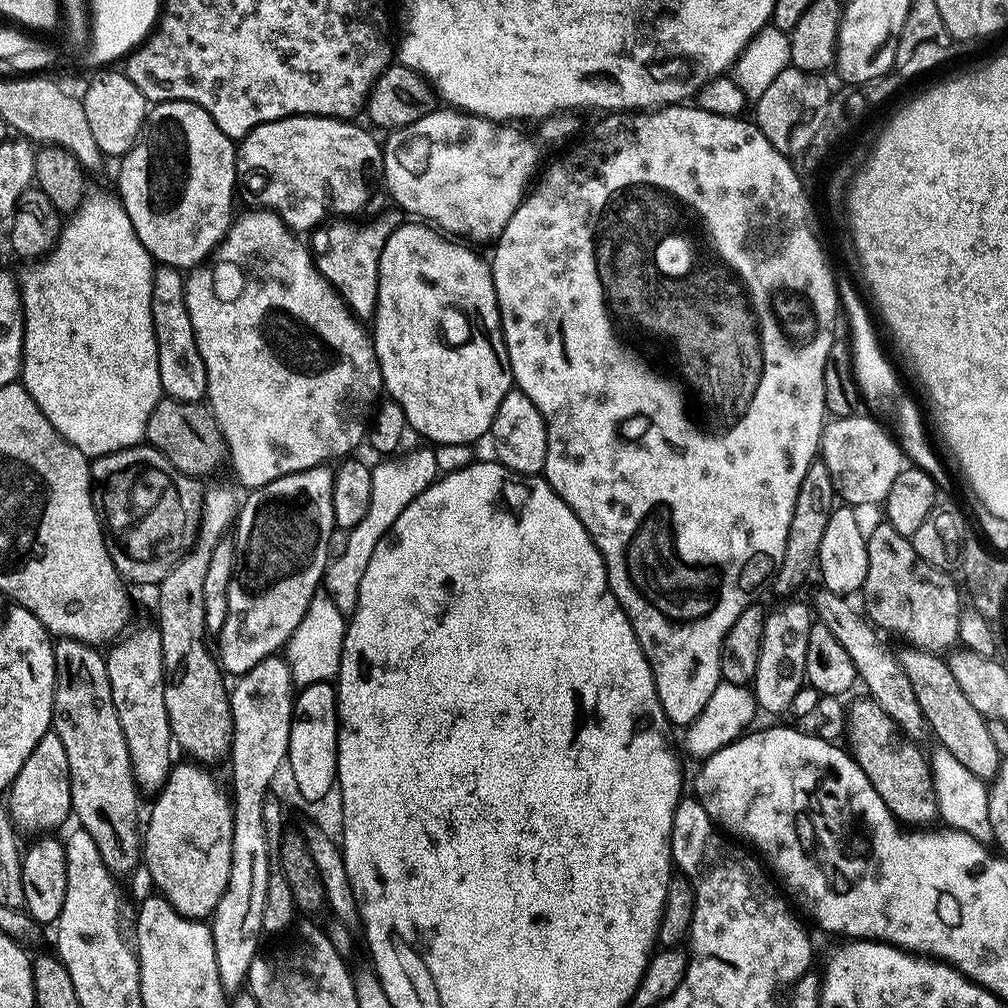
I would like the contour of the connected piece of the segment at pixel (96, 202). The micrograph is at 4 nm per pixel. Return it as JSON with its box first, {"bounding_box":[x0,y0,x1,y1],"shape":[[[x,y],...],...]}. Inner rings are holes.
{"bounding_box":[18,192,162,458],"shape":[[[96,192],[85,195],[79,208],[71,213],[72,220],[63,225],[60,230],[60,237],[56,244],[43,258],[37,259],[24,273],[19,273],[18,285],[20,298],[24,307],[24,361],[20,364],[19,379],[24,388],[38,402],[42,414],[46,414],[48,421],[82,454],[89,458],[105,456],[111,452],[117,452],[123,448],[137,447],[147,437],[148,419],[162,399],[160,390],[160,379],[158,378],[158,346],[154,338],[154,318],[152,317],[152,274],[154,261],[151,254],[138,242],[134,234],[134,226],[130,226],[130,214],[126,214],[124,204],[120,201],[119,195],[108,192]]]}

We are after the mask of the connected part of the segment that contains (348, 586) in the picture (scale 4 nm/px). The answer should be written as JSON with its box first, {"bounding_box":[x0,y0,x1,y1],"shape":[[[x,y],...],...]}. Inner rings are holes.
{"bounding_box":[322,447,439,618],"shape":[[[431,447],[416,450],[404,458],[384,460],[382,464],[372,468],[370,507],[358,526],[349,529],[348,544],[325,569],[322,581],[323,591],[327,593],[334,606],[339,612],[350,618],[357,608],[358,587],[366,572],[367,563],[374,552],[374,546],[388,533],[399,514],[418,496],[433,483],[439,471],[436,464],[434,451]]]}

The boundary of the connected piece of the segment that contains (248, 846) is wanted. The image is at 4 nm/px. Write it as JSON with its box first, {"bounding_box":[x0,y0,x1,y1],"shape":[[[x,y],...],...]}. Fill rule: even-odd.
{"bounding_box":[210,655,294,985],"shape":[[[279,655],[268,656],[258,666],[254,666],[239,677],[231,685],[230,703],[232,705],[232,861],[230,862],[230,882],[226,882],[226,890],[213,910],[210,917],[210,927],[214,938],[214,950],[218,962],[218,978],[221,984],[243,985],[248,979],[251,963],[261,951],[260,936],[264,932],[262,926],[262,910],[266,910],[266,886],[270,874],[274,871],[274,860],[268,850],[268,835],[266,822],[262,818],[264,799],[270,794],[268,788],[276,771],[281,771],[288,754],[290,742],[290,726],[292,725],[292,705],[294,703],[294,683],[288,663]]]}

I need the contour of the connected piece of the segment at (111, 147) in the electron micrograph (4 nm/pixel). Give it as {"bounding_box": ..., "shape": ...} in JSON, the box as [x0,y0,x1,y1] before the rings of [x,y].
{"bounding_box":[83,70,150,158],"shape":[[[116,70],[97,71],[96,77],[87,81],[83,90],[84,109],[86,110],[86,123],[94,133],[94,142],[98,142],[98,150],[105,157],[116,156],[122,158],[134,146],[140,137],[140,127],[148,117],[150,101],[144,97],[142,90],[130,82],[123,71]]]}

